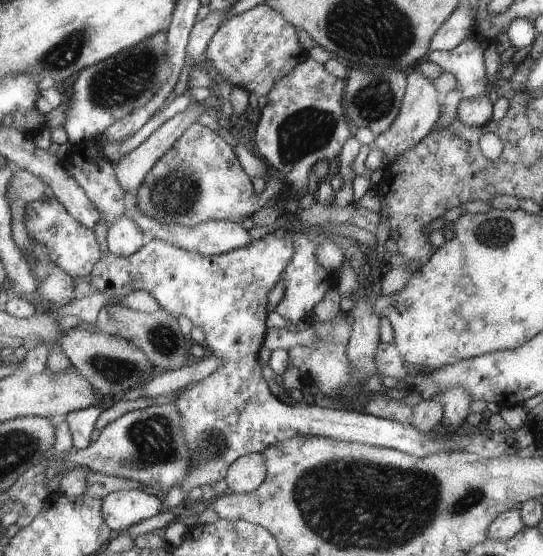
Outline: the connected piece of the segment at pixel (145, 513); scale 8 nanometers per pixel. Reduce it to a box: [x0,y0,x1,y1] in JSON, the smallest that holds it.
[102,490,164,533]

